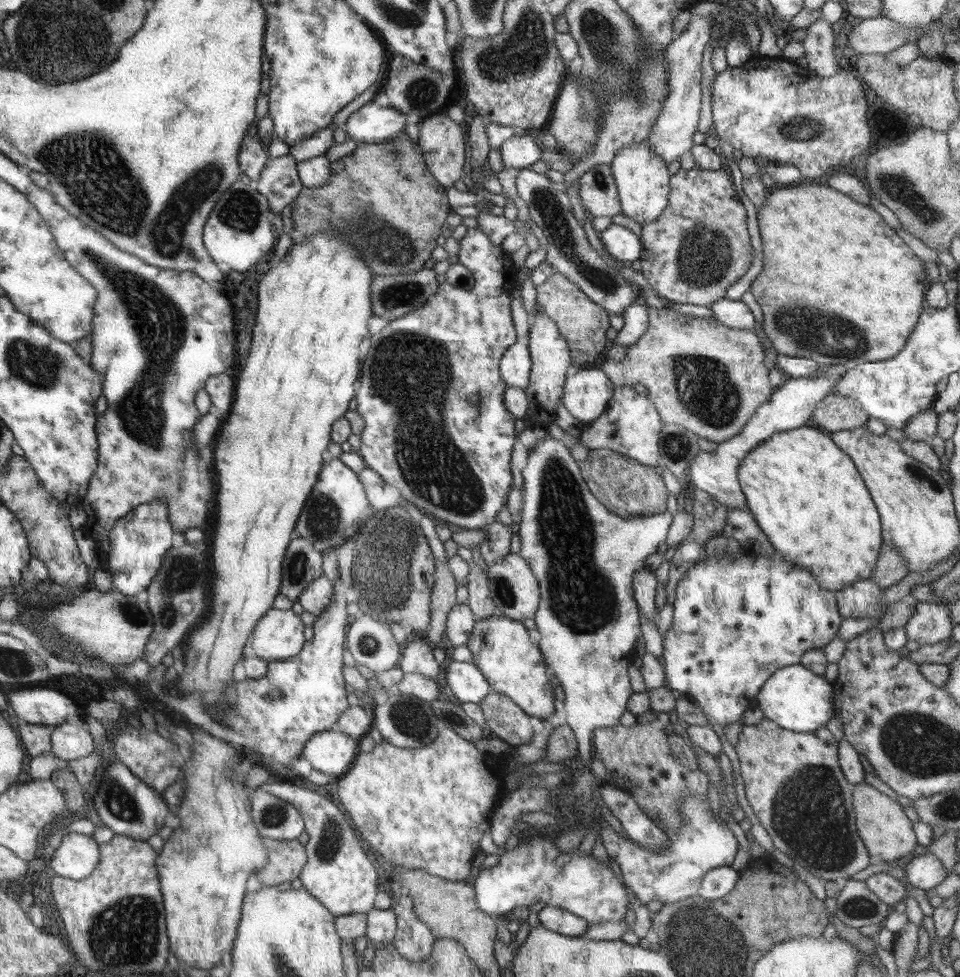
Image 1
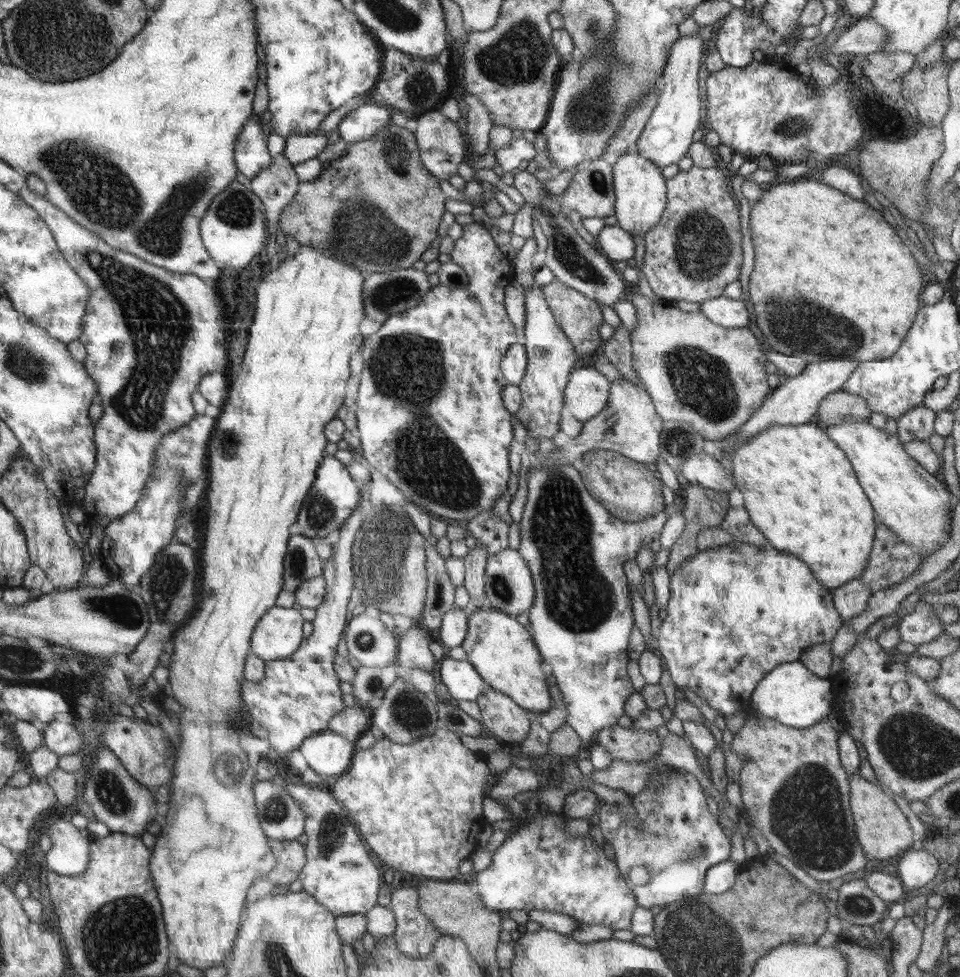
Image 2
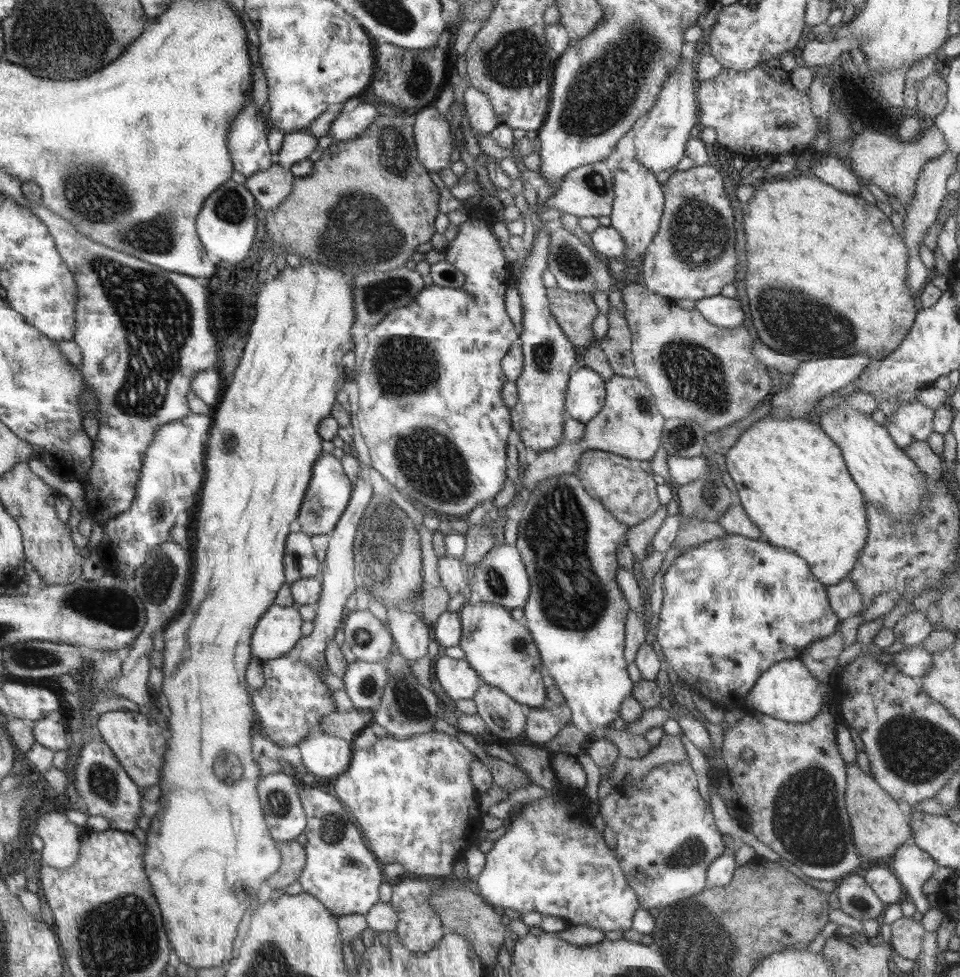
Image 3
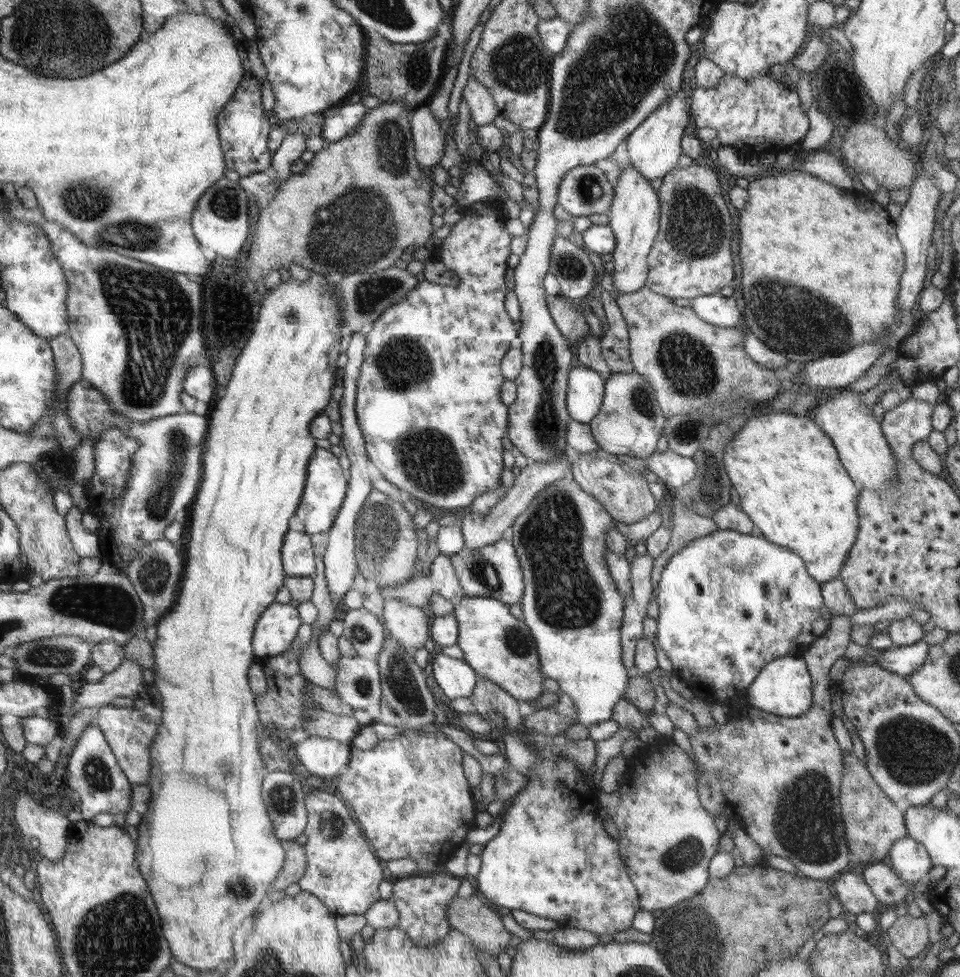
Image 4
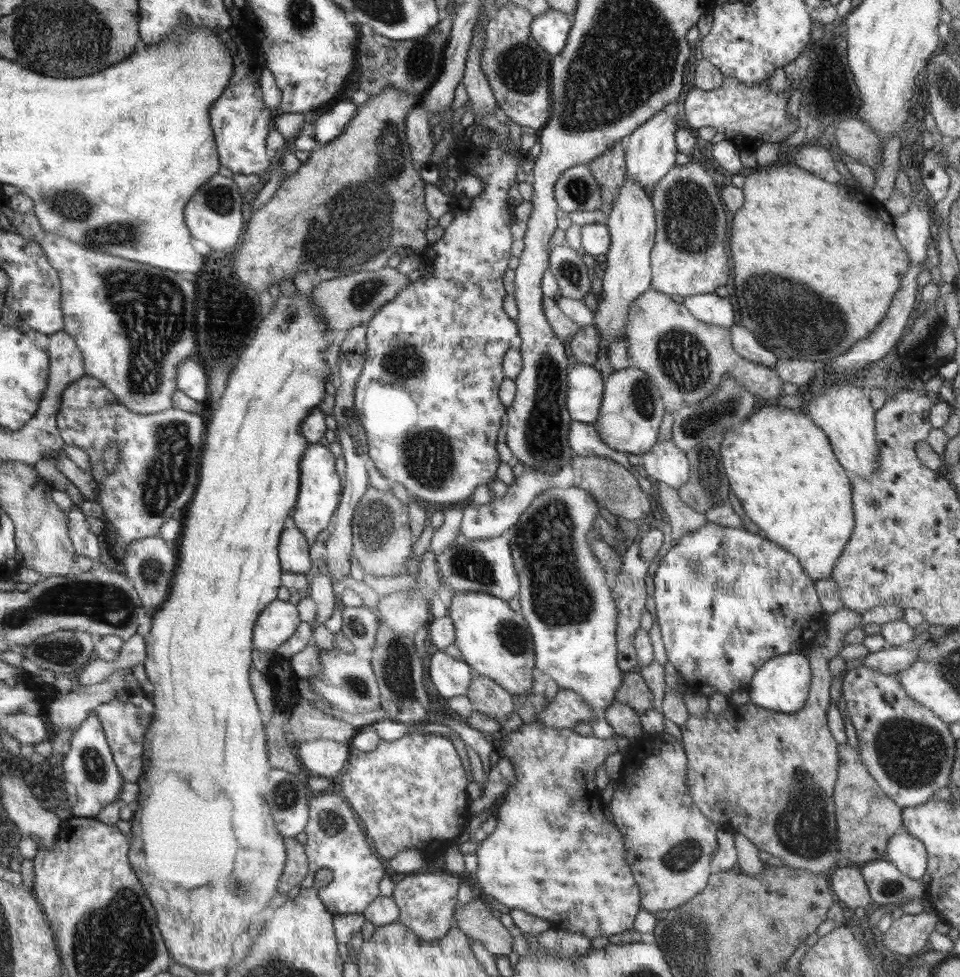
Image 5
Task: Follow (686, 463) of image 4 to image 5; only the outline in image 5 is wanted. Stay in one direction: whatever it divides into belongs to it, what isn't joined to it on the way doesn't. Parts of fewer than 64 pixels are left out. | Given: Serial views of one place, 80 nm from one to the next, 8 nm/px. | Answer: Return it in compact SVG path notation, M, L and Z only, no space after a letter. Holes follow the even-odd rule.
M671 438L657 441L648 452L640 455L640 463L652 482L658 481L675 489L689 482L690 461Z

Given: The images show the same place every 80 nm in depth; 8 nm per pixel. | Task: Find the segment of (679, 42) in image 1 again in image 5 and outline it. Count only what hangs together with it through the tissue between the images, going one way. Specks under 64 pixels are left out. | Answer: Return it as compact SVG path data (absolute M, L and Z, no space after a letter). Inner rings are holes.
M675 105L657 112L642 126L628 135L628 146L625 151L625 180L635 180L643 187L656 184L673 166L676 166L676 155L679 150L675 143L675 130L678 127L674 116L677 114Z

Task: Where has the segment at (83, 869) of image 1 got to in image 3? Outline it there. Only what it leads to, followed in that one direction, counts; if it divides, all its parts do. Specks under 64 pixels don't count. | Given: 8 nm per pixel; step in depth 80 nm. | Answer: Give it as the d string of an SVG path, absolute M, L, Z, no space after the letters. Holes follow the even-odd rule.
M38 812L30 822L34 835L42 838L44 847L38 860L57 869L67 869L78 858L80 834L84 827L74 825L65 813Z

